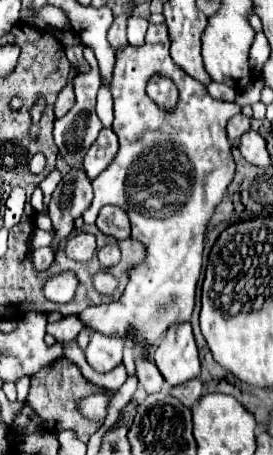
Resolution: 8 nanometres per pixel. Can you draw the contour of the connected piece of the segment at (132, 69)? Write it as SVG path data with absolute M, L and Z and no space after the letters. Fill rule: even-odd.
M150 24L146 34L146 44L142 48L128 46L124 52L116 54L114 78L112 78L112 98L114 98L114 124L112 130L118 134L120 150L116 160L92 180L94 186L94 200L90 208L82 214L86 224L94 224L96 216L102 206L114 204L120 206L132 224L132 240L144 244L146 256L136 268L128 270L128 284L120 300L108 304L96 304L80 312L80 320L88 324L92 330L104 332L108 336L126 336L128 326L134 326L138 332L138 342L146 344L152 352L156 340L164 336L170 324L190 320L194 308L194 294L196 282L202 270L202 252L206 240L208 220L214 216L218 204L228 194L228 186L234 180L236 164L232 158L232 148L226 136L228 118L240 114L240 106L236 102L222 102L208 94L206 86L188 76L180 66L174 64L170 58L170 38L166 24ZM164 76L178 84L180 104L174 112L164 112L158 108L150 96L146 94L146 86L150 78Z

